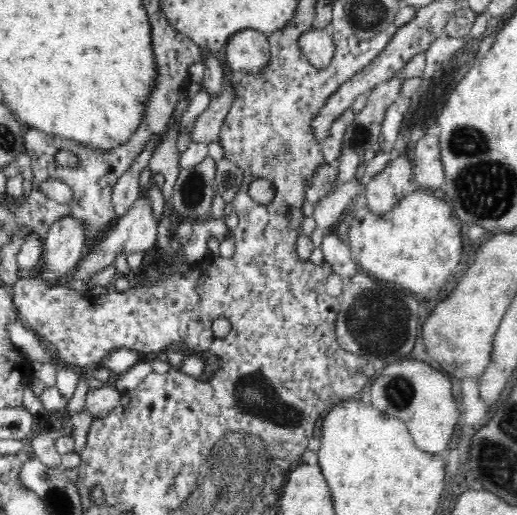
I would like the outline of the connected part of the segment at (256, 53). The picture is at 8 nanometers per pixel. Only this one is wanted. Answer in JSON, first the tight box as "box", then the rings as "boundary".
{"box":[223,28,269,73],"boundary":[[[243,28],[230,35],[223,50],[234,73],[259,70],[269,58],[267,35],[253,28]]]}

